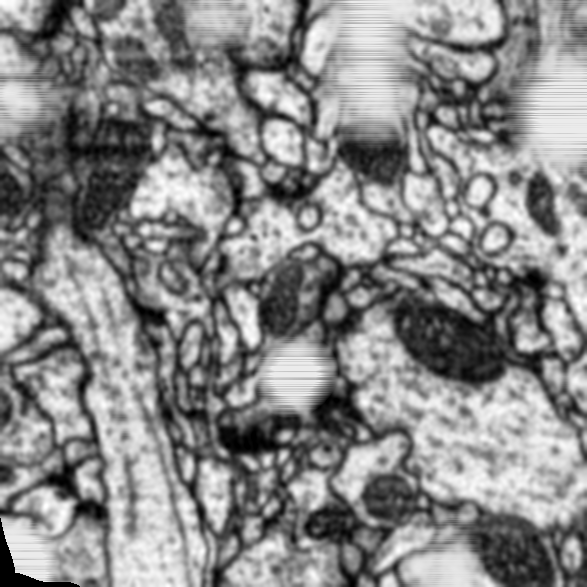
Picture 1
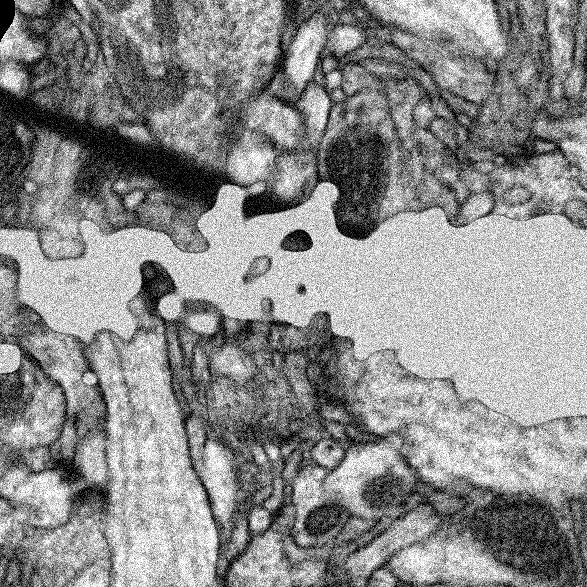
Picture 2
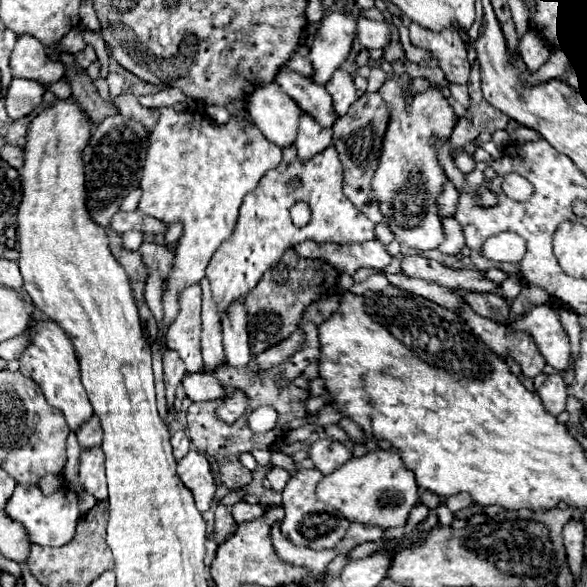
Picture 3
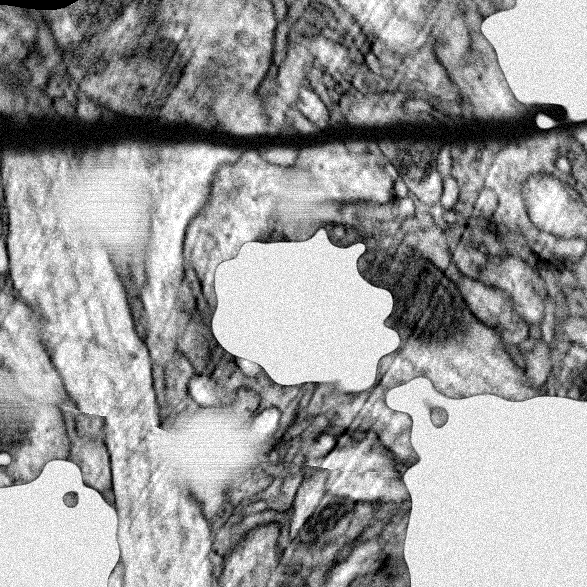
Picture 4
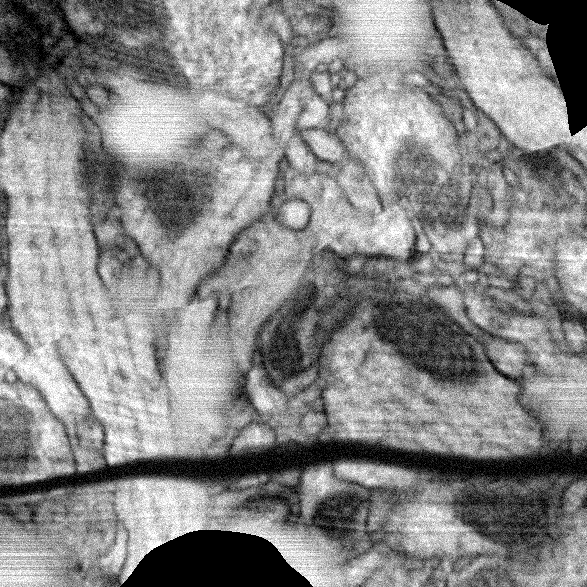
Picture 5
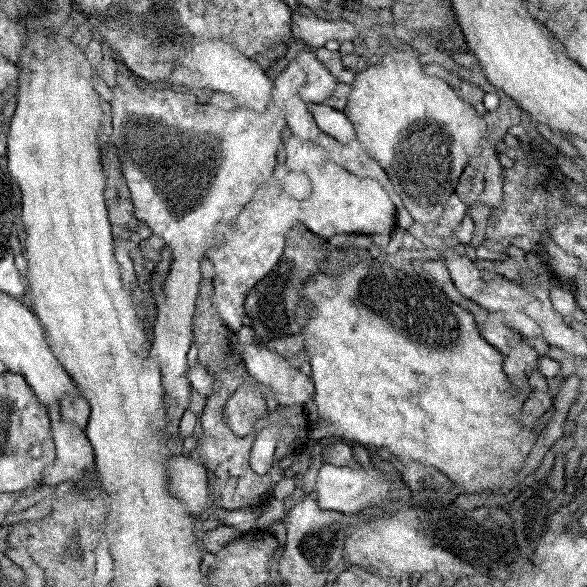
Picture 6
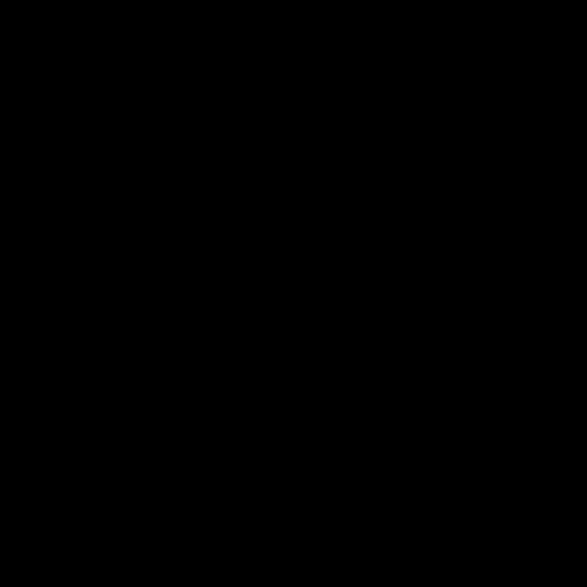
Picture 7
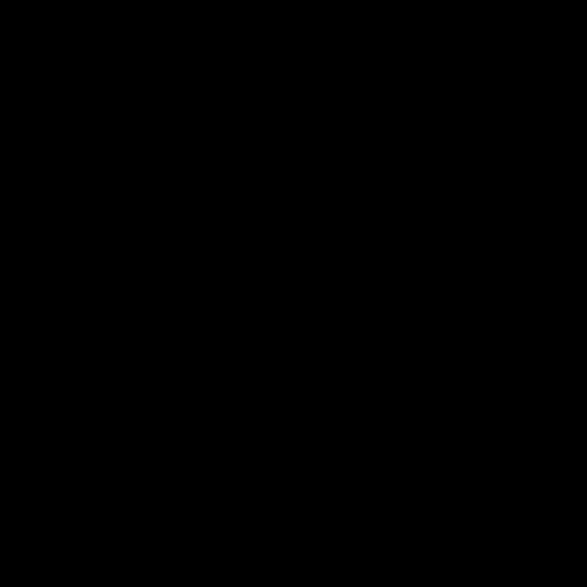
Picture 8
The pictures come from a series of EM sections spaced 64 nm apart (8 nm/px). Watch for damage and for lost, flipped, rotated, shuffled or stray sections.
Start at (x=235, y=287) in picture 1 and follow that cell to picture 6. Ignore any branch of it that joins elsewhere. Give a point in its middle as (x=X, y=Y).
(x=266, y=366)

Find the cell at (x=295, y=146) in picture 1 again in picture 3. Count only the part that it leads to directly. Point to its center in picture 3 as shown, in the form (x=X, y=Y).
(x=279, y=118)

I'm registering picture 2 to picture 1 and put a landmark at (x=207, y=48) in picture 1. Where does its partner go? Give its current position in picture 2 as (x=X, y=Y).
(x=197, y=72)

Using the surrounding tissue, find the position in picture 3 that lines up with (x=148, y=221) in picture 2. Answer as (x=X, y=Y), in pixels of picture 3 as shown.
(x=148, y=263)

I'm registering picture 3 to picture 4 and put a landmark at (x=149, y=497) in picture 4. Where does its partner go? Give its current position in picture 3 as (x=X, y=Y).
(x=140, y=491)

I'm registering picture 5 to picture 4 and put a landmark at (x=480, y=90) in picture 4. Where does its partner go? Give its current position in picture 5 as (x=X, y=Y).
(x=474, y=58)

